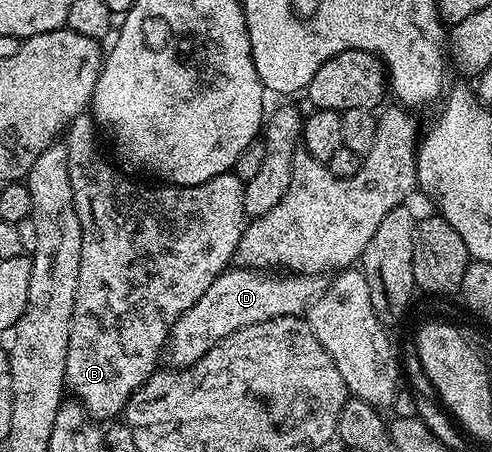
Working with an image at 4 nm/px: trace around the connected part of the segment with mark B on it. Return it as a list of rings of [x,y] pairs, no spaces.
[[[89,114],[75,117],[63,133],[63,143],[67,150],[67,178],[71,178],[73,205],[81,227],[81,257],[79,258],[77,288],[73,298],[73,317],[69,323],[69,341],[67,342],[67,358],[65,359],[65,382],[68,391],[70,393],[73,391],[77,395],[74,397],[94,420],[109,422],[124,413],[125,404],[131,398],[134,390],[141,387],[153,375],[158,367],[157,355],[160,352],[162,355],[169,338],[169,331],[173,329],[174,322],[191,306],[195,306],[195,302],[199,302],[199,298],[203,298],[207,286],[211,286],[211,282],[230,267],[237,253],[241,229],[246,223],[247,217],[243,206],[245,185],[238,176],[233,175],[232,171],[219,174],[199,186],[187,186],[186,188],[157,186],[161,188],[148,188],[145,184],[136,184],[135,181],[128,180],[125,176],[120,176],[101,157],[101,148],[97,145],[97,136],[99,137],[98,129],[95,127],[92,115]]]

